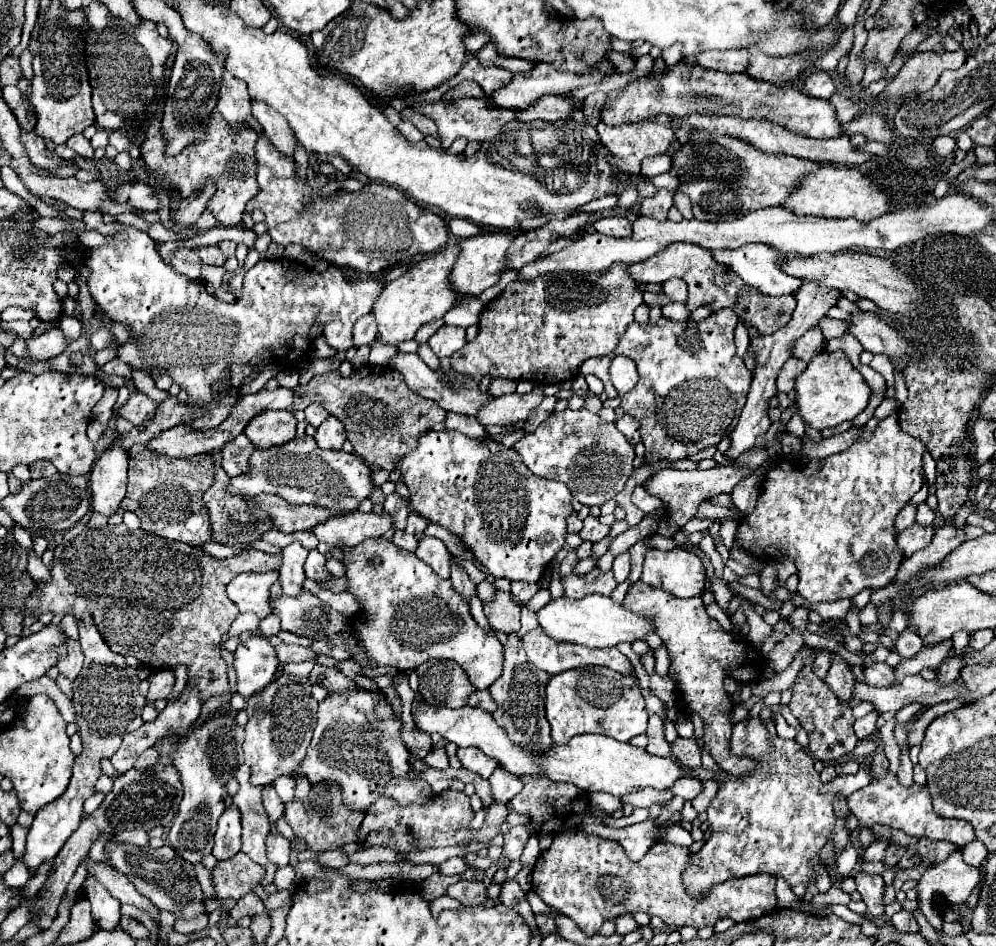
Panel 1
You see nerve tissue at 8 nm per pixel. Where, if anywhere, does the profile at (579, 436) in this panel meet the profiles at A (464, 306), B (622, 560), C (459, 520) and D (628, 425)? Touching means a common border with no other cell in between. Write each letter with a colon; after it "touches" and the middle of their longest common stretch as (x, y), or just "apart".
A: apart
B: apart
C: touches (539, 475)
D: touches (623, 434)

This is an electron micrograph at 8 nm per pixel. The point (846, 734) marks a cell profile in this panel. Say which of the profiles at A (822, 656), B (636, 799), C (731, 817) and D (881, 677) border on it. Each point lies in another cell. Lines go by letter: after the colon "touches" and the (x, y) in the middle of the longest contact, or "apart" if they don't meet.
A: touches (812, 669)
B: apart
C: touches (810, 754)
D: apart

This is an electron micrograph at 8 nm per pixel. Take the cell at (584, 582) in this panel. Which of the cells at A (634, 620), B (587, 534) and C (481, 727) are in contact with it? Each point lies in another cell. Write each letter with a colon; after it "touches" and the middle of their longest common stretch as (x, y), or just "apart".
A: touches (585, 596)
B: apart
C: apart

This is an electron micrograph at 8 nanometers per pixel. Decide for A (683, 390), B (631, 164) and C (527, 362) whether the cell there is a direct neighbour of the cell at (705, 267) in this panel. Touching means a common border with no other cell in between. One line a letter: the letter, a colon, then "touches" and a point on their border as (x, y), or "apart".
A: touches (730, 309)
B: apart
C: touches (629, 274)

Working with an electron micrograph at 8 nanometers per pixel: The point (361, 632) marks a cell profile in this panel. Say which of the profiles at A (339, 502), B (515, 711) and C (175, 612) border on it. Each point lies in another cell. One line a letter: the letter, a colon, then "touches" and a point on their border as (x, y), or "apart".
A: apart
B: touches (501, 671)
C: apart

